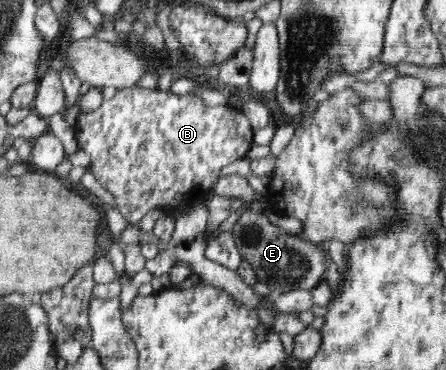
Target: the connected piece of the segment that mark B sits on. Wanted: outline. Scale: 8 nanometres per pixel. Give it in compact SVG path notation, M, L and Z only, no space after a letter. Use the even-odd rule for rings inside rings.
M158 88L119 91L112 99L104 101L99 109L81 112L73 128L79 149L89 153L89 171L113 194L117 208L129 227L137 227L138 221L151 209L199 205L217 183L219 171L248 155L254 144L251 122L240 109L228 105L209 107L196 95L175 95L170 90Z

